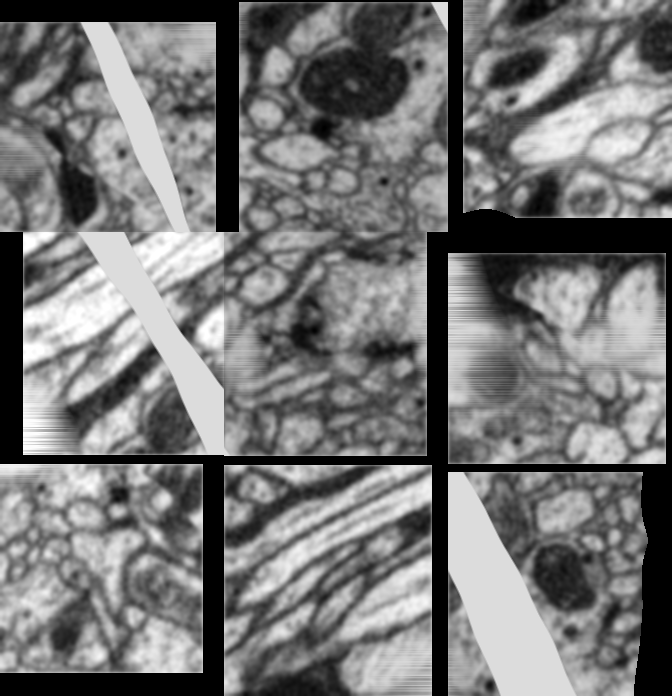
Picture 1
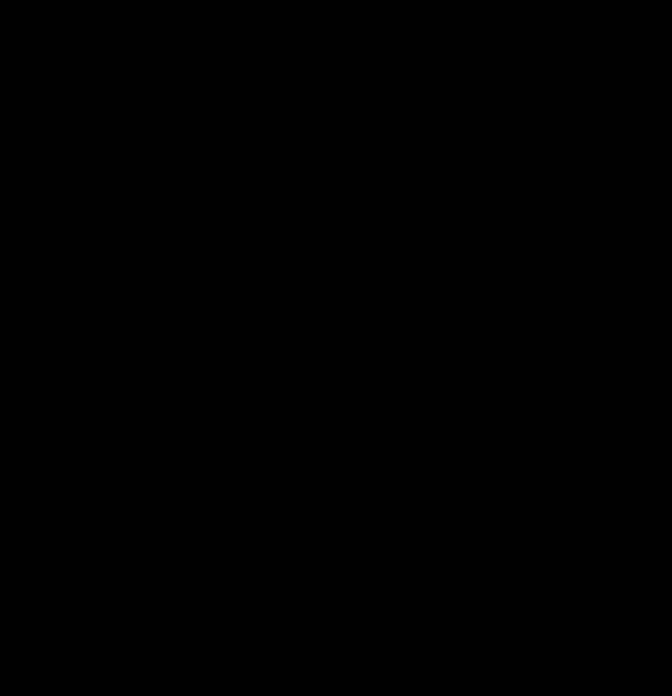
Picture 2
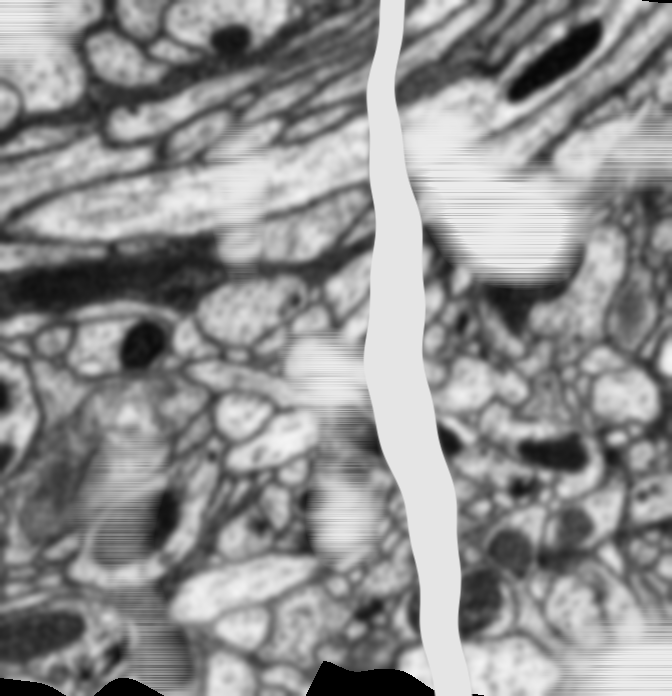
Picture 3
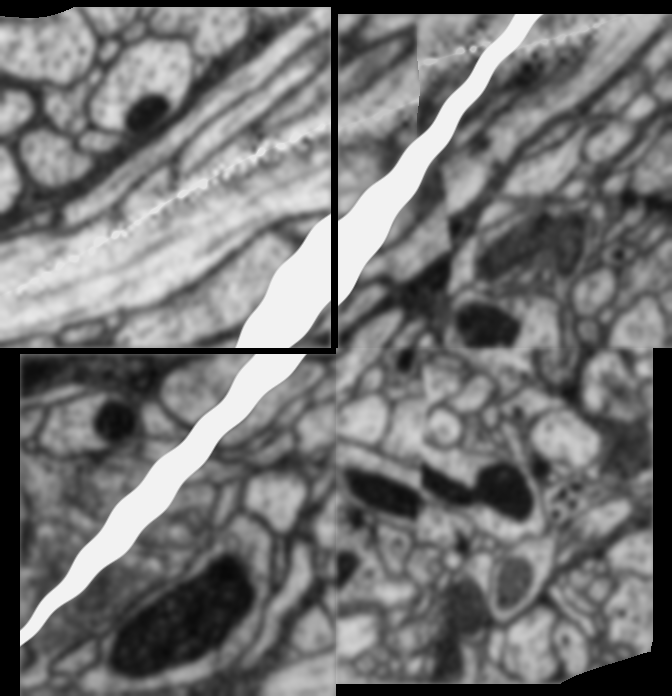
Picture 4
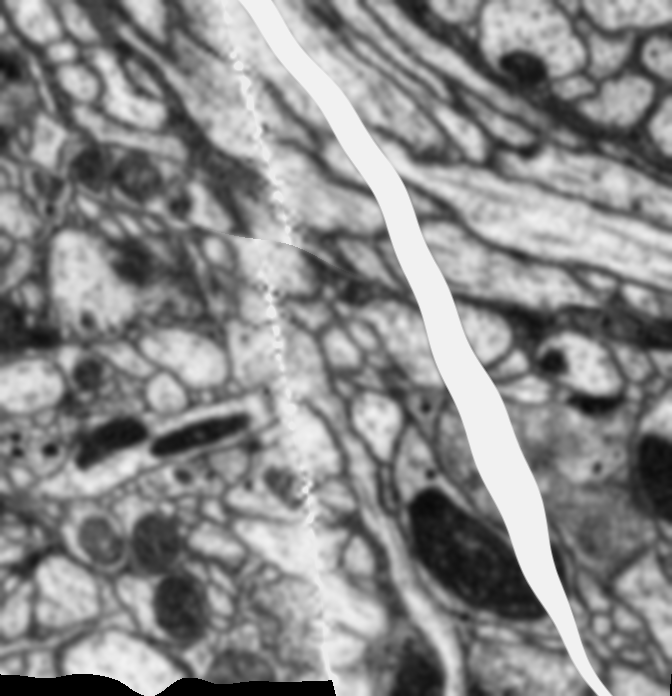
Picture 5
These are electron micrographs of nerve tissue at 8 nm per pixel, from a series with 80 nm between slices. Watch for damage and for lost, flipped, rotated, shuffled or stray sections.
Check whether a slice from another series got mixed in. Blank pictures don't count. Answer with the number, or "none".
none

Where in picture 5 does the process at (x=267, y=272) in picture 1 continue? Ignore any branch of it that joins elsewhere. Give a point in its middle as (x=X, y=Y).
(x=75, y=81)

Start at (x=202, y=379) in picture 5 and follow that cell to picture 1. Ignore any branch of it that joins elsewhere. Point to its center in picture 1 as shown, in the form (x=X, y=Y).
(x=295, y=152)

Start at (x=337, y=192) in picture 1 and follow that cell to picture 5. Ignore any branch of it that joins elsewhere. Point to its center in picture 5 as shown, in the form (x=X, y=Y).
(x=165, y=395)

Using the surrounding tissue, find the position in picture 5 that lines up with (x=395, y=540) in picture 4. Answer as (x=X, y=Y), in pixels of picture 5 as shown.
(x=234, y=459)

